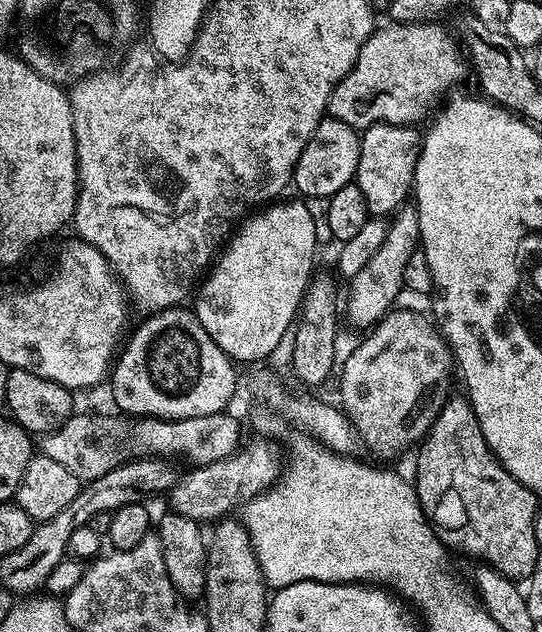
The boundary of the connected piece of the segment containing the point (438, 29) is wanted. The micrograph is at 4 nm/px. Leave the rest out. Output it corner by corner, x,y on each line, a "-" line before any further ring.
388,23
385,29
377,28
367,39
358,55
356,65
332,89
328,100
327,116
346,123
351,129
363,131
372,125
412,125
423,115
432,97
450,88
460,76
466,73
461,50
440,23
427,25
397,25

